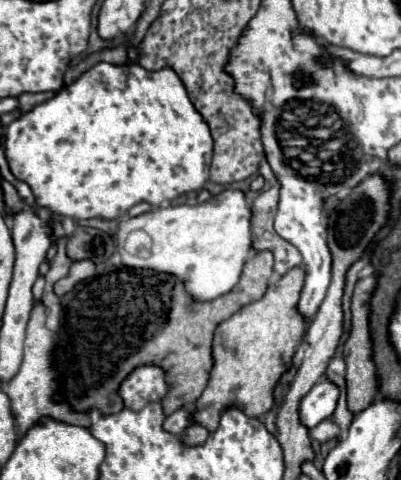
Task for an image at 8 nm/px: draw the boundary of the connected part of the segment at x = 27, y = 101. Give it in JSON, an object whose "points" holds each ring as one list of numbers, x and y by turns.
{"points":[[40,92,40,94,22,94,18,100,20,100,20,114,26,114,30,112,34,106,50,100,52,96,56,96,56,92]]}

